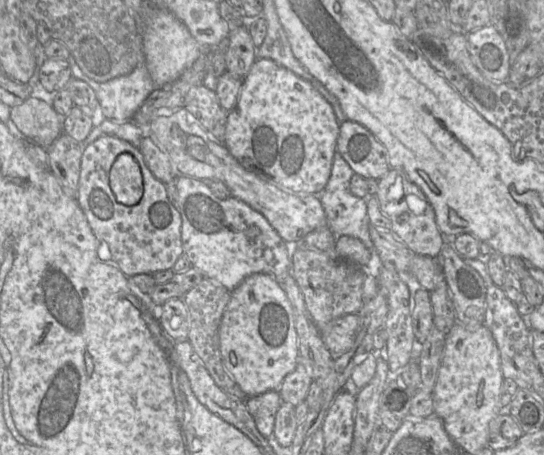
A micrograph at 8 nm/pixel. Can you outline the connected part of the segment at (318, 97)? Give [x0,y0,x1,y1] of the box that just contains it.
[225,58,340,193]

